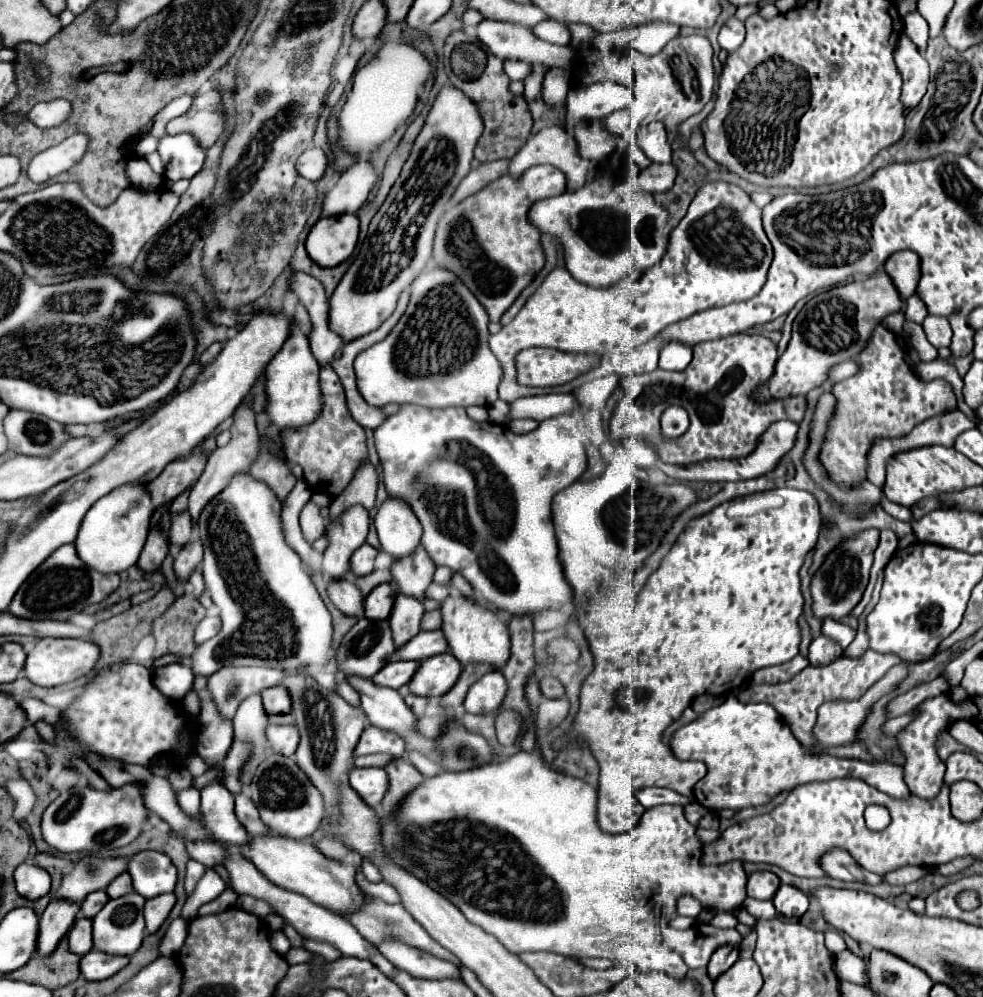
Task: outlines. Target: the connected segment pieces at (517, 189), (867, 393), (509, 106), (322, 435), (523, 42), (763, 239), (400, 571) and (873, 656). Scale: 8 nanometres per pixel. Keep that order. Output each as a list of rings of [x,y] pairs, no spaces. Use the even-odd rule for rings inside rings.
[[[533,166],[519,178],[509,174],[501,176],[493,184],[485,186],[477,194],[467,196],[459,204],[451,206],[437,224],[435,232],[435,248],[433,248],[433,266],[445,268],[453,272],[481,302],[487,310],[491,322],[499,322],[503,312],[515,302],[515,298],[531,284],[535,274],[545,266],[545,252],[541,246],[541,232],[537,226],[529,224],[529,210],[537,200],[545,200],[551,196],[559,196],[567,190],[567,178],[561,170],[553,166]]]
[[[881,324],[873,330],[869,346],[857,356],[861,372],[835,384],[837,412],[829,422],[827,438],[821,450],[821,462],[831,478],[841,486],[865,480],[867,452],[873,438],[879,436],[905,436],[915,424],[931,416],[953,410],[955,394],[947,382],[921,382],[915,372],[905,364],[905,350],[897,346],[893,332]]]
[[[487,56],[487,66],[483,70],[483,74],[477,78],[477,80],[461,80],[457,78],[455,74],[451,74],[449,66],[447,66],[447,72],[449,72],[449,80],[455,88],[459,88],[463,94],[467,94],[473,104],[477,104],[477,110],[481,114],[481,120],[485,124],[485,130],[483,130],[483,136],[479,138],[479,144],[477,144],[477,154],[475,158],[479,162],[493,162],[493,160],[501,160],[501,158],[513,158],[517,150],[523,148],[523,144],[527,142],[529,134],[531,134],[531,126],[533,126],[533,118],[531,118],[531,112],[529,112],[529,106],[527,102],[523,100],[523,96],[513,96],[509,92],[509,76],[505,76],[505,70],[503,70],[503,62],[497,60],[495,56]]]
[[[321,364],[321,390],[323,390],[323,412],[319,420],[301,430],[283,430],[281,438],[289,464],[299,464],[303,468],[303,476],[311,486],[311,490],[337,496],[349,486],[355,472],[367,460],[365,430],[349,416],[345,390],[331,364]]]
[[[483,20],[477,26],[477,36],[501,60],[521,60],[527,64],[545,64],[547,68],[553,68],[553,66],[555,68],[567,68],[567,64],[573,58],[571,46],[557,46],[557,44],[543,42],[531,30],[521,28],[517,24],[501,24],[497,20]]]
[[[735,184],[701,186],[689,212],[671,232],[665,260],[647,270],[641,280],[621,280],[617,286],[591,288],[577,282],[565,268],[555,268],[543,280],[515,320],[489,338],[491,350],[503,370],[499,398],[511,404],[521,396],[573,392],[581,384],[603,374],[605,358],[649,342],[669,324],[681,322],[713,306],[727,306],[753,298],[767,280],[771,260],[773,248],[761,224],[761,208],[753,204],[749,194]],[[533,346],[595,354],[601,358],[601,368],[595,366],[583,376],[557,388],[517,388],[515,354]]]
[[[421,546],[417,552],[413,552],[413,556],[407,556],[405,560],[393,560],[391,564],[391,574],[401,594],[417,600],[423,600],[427,586],[433,582],[433,572],[435,564],[429,560],[429,556],[425,556]]]
[[[867,650],[859,658],[847,658],[841,656],[833,660],[831,664],[825,666],[807,666],[799,674],[795,674],[791,680],[781,682],[781,684],[749,684],[739,696],[739,702],[767,702],[771,704],[791,726],[793,734],[805,748],[815,746],[815,736],[813,736],[813,726],[817,722],[817,708],[821,702],[829,698],[857,698],[869,690],[891,666],[899,662],[897,656],[893,654],[879,654],[875,650]]]

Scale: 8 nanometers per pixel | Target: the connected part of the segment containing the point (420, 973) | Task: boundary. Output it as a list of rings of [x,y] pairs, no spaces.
[[[395,938],[383,940],[381,944],[377,944],[377,950],[389,960],[393,962],[397,968],[407,970],[411,976],[417,978],[447,978],[447,976],[459,976],[459,968],[453,962],[441,960],[425,950],[407,946]]]

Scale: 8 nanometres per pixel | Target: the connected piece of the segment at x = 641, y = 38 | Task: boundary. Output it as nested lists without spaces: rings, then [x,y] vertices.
[[[651,22],[631,30],[631,46],[643,54],[659,52],[669,40],[679,36],[681,26],[669,22]]]

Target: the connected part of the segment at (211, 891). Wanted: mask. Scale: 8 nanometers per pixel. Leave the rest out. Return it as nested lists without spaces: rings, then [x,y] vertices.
[[[205,872],[203,878],[197,882],[197,888],[195,888],[193,896],[187,898],[187,902],[185,902],[183,910],[181,910],[181,916],[183,918],[195,918],[197,910],[203,904],[215,900],[225,888],[227,886],[225,886],[225,882],[221,880],[221,876],[217,872]]]

